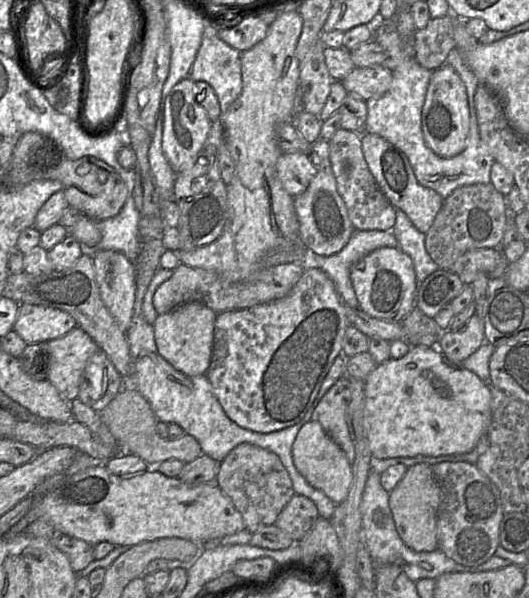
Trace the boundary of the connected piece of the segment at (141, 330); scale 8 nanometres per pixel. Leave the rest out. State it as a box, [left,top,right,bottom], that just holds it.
[126,239,347,520]

